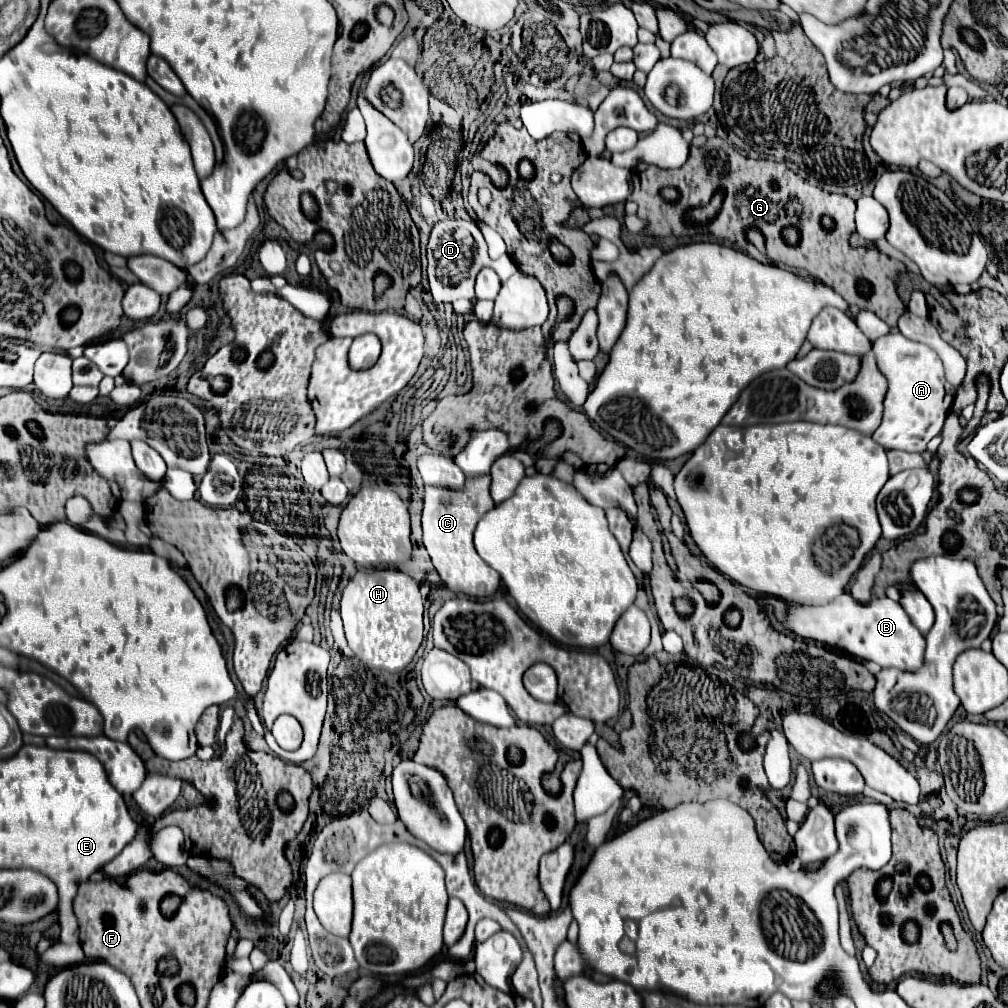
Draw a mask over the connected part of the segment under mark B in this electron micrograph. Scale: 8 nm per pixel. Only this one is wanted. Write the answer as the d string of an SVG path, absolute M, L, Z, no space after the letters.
M841 594L825 606L789 604L785 610L783 626L797 636L811 638L843 652L873 660L881 668L899 668L905 672L913 672L921 668L921 662L925 662L925 638L911 624L901 604L889 598L877 598L867 604L859 604L849 594Z

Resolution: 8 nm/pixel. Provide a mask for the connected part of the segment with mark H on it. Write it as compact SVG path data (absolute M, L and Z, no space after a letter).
M359 570L343 590L341 618L347 642L367 668L401 672L424 639L424 603L417 582L395 570Z

